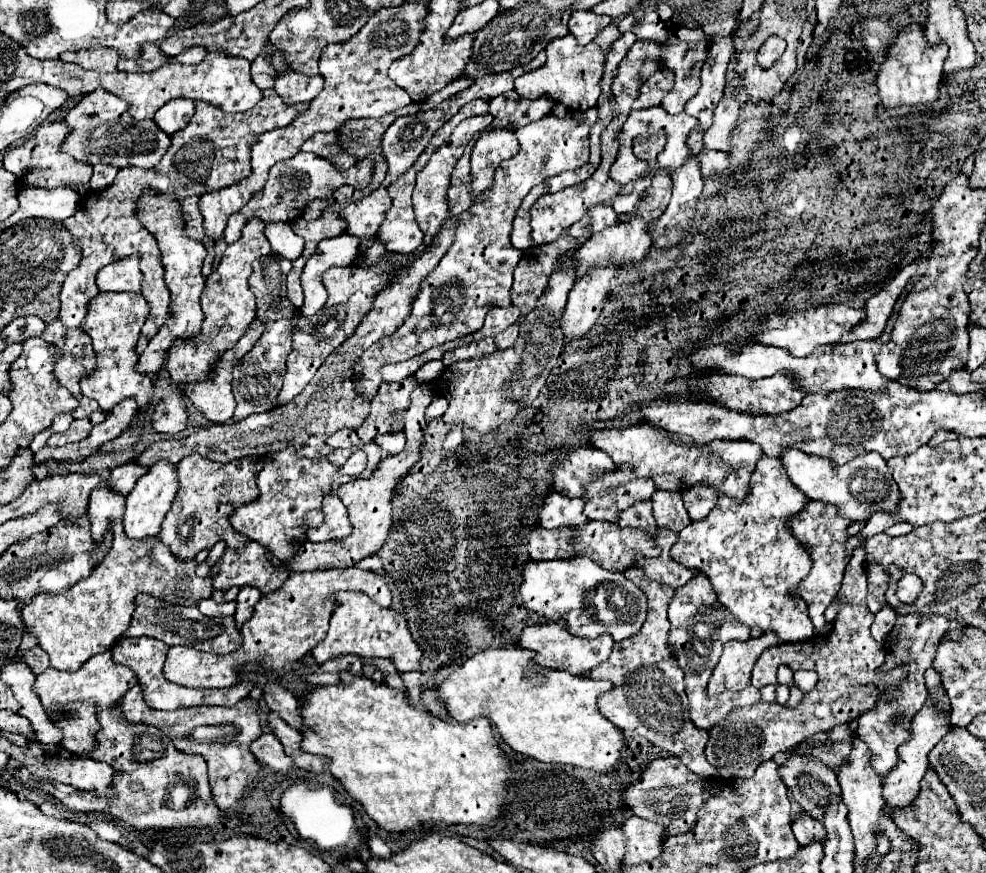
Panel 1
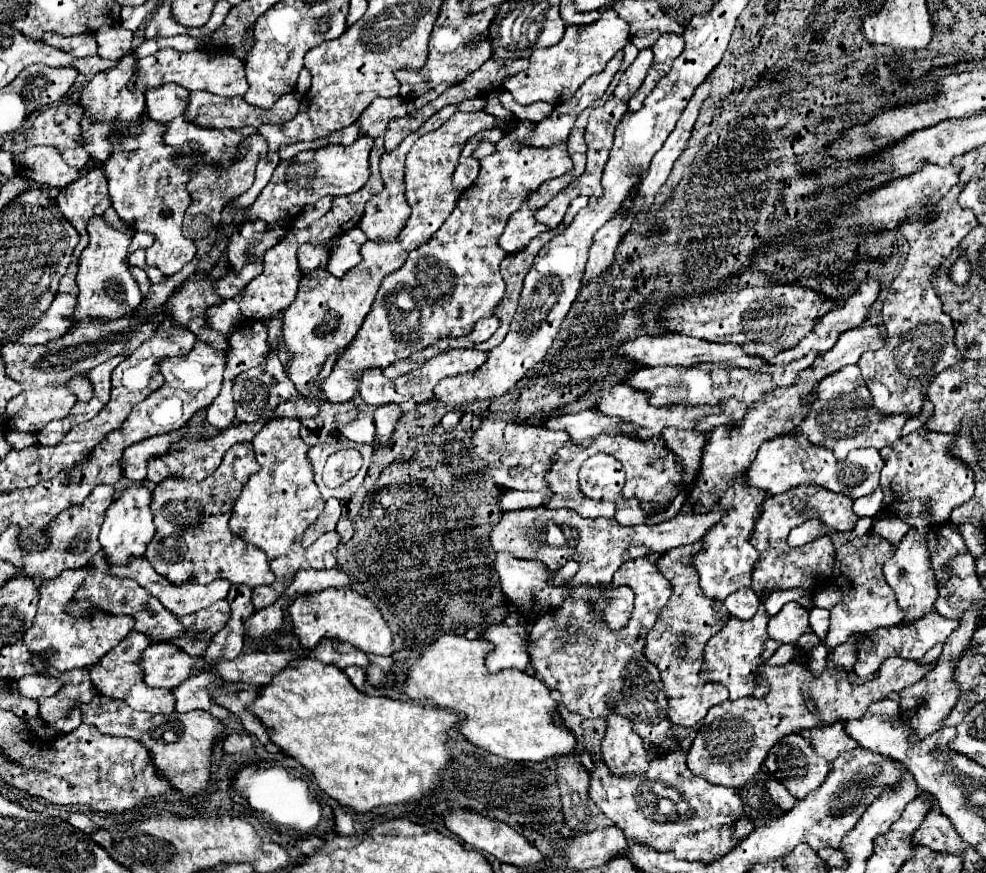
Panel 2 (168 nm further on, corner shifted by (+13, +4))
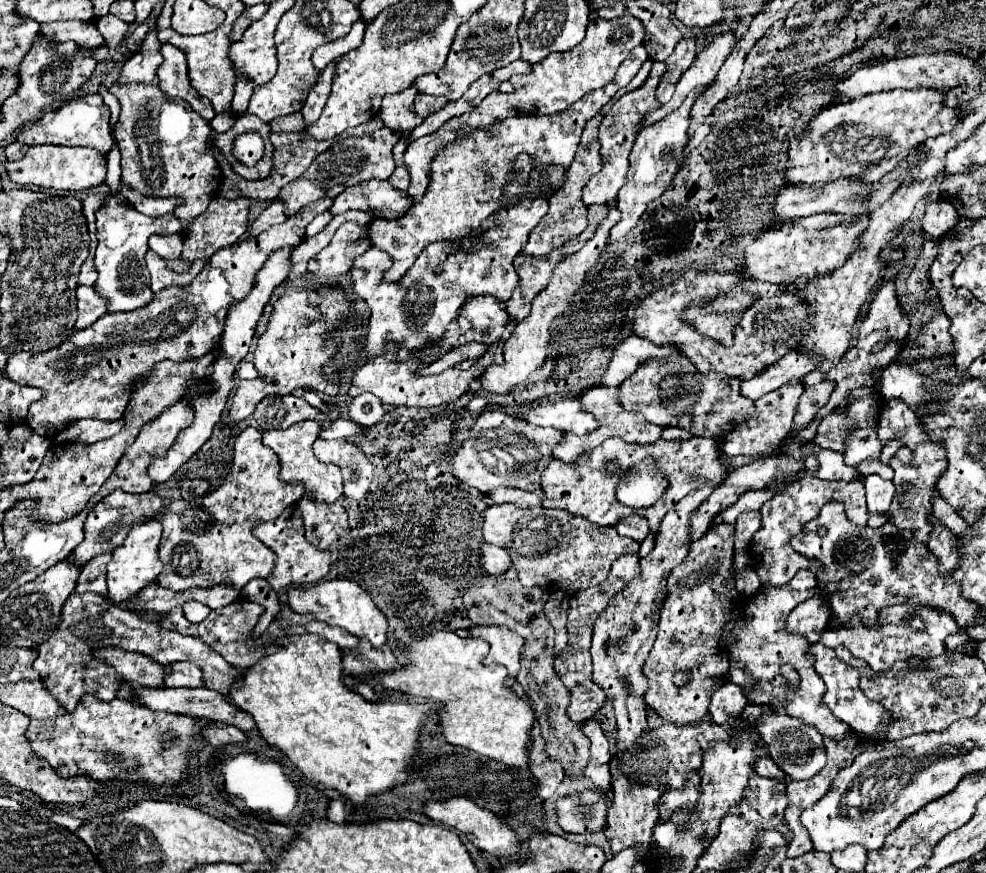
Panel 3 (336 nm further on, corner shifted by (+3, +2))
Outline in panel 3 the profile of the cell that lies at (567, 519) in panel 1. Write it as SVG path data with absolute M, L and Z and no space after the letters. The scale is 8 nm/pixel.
M495 489L487 495L487 503L493 505L493 503L513 503L515 507L523 509L523 507L537 507L539 501L543 497L543 491L537 489L537 491L523 491L523 489Z

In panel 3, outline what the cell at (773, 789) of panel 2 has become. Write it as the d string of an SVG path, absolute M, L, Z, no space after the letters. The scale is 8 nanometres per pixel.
M759 749L759 761L755 761L755 773L761 777L775 777L775 779L785 779L785 773L771 761L769 753Z

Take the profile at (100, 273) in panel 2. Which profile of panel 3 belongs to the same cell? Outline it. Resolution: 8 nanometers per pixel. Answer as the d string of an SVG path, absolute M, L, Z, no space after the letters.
M107 195L101 209L95 213L97 217L97 253L95 253L95 267L99 279L95 289L101 297L109 299L109 313L121 311L135 311L151 301L149 289L149 271L145 267L145 253L149 249L151 235L171 235L179 233L179 219L173 213L163 217L147 217L135 211L131 205L117 201L113 195Z

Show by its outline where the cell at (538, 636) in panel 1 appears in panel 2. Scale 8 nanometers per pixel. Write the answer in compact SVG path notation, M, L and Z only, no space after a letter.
M491 625L483 637L495 645L495 651L491 651L487 659L487 667L491 673L497 673L501 669L521 669L533 675L523 625Z

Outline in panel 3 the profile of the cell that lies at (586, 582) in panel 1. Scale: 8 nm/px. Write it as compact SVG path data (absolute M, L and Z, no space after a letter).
M483 543L479 547L479 563L481 563L481 567L483 567L485 573L499 575L499 573L507 571L507 567L511 565L511 559L509 559L509 555L507 555L505 549L501 549L497 545Z

